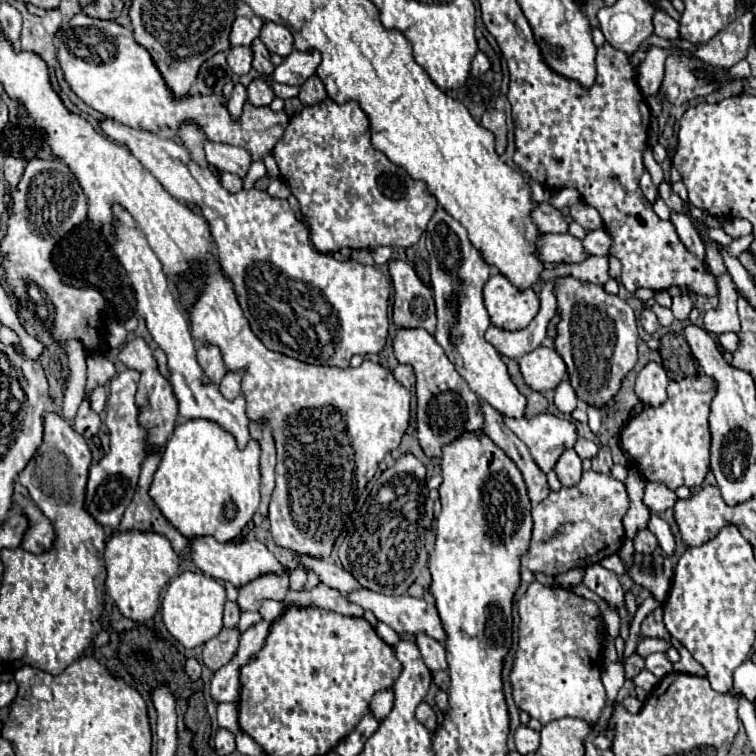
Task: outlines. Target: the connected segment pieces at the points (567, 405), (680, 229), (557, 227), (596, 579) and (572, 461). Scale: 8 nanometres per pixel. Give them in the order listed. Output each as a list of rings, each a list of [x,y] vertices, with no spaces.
[[[563,379],[559,383],[559,387],[555,389],[555,407],[563,415],[571,415],[571,411],[577,407],[577,395],[573,393],[573,387],[571,387],[569,379]]]
[[[673,213],[671,223],[675,225],[677,235],[679,235],[679,239],[683,241],[683,245],[685,245],[693,255],[701,257],[701,261],[703,261],[703,259],[705,259],[705,247],[703,247],[703,241],[701,241],[699,233],[693,229],[691,221],[687,219],[687,215],[685,215],[685,213]]]
[[[535,203],[531,219],[541,233],[565,233],[567,231],[567,223],[563,215],[557,209],[553,209],[549,203]]]
[[[597,563],[597,565],[587,567],[585,577],[583,577],[583,585],[587,585],[593,593],[603,597],[609,605],[613,605],[617,609],[617,613],[621,617],[621,637],[627,639],[629,625],[631,625],[633,617],[625,605],[625,591],[619,583],[619,577],[613,571],[609,571]]]
[[[565,449],[555,465],[555,473],[563,487],[573,487],[581,481],[581,457],[575,449]]]

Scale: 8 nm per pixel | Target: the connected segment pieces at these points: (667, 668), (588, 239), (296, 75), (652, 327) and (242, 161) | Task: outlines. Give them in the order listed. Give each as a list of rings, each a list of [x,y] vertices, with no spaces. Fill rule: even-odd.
[[[651,653],[647,659],[645,659],[645,669],[651,671],[655,677],[665,677],[667,673],[673,671],[673,665],[671,661],[667,659],[665,653]]]
[[[597,229],[597,231],[587,233],[581,243],[587,255],[607,255],[611,247],[611,237],[605,229]]]
[[[291,51],[281,65],[273,71],[273,81],[287,85],[303,85],[311,75],[315,75],[321,63],[321,55],[313,51]]]
[[[647,307],[643,309],[639,323],[641,323],[641,327],[643,327],[647,333],[651,333],[651,335],[653,335],[653,333],[659,329],[659,321],[657,321],[655,313],[653,313],[651,309],[647,309]]]
[[[213,141],[205,143],[205,157],[207,157],[209,165],[215,167],[217,171],[221,171],[221,173],[229,171],[239,177],[245,177],[245,171],[251,165],[251,157],[245,149],[233,147],[233,145],[223,145],[223,143],[213,143]]]

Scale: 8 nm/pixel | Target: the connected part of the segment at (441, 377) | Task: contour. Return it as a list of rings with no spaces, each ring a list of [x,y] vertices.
[[[399,329],[393,351],[399,363],[413,367],[417,389],[417,439],[425,455],[441,457],[441,449],[449,445],[449,441],[455,441],[467,431],[483,431],[485,419],[481,417],[481,397],[477,397],[455,371],[433,335],[425,329]]]

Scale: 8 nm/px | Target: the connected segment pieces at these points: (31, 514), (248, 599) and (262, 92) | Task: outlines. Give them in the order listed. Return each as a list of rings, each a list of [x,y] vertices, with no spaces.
[[[15,495],[13,503],[29,519],[29,531],[25,533],[25,539],[23,539],[21,547],[25,551],[31,551],[31,553],[37,553],[37,555],[45,553],[47,549],[51,549],[53,541],[55,541],[55,531],[53,531],[51,521],[29,499],[25,499],[23,495]]]
[[[263,575],[255,581],[251,581],[249,585],[239,589],[239,597],[237,597],[237,607],[243,611],[259,611],[261,603],[265,599],[277,599],[283,601],[285,593],[289,589],[289,577],[287,575]]]
[[[253,79],[247,87],[247,95],[249,95],[249,103],[253,103],[255,107],[263,107],[263,105],[269,105],[275,97],[273,89],[269,87],[269,83],[265,79]]]

